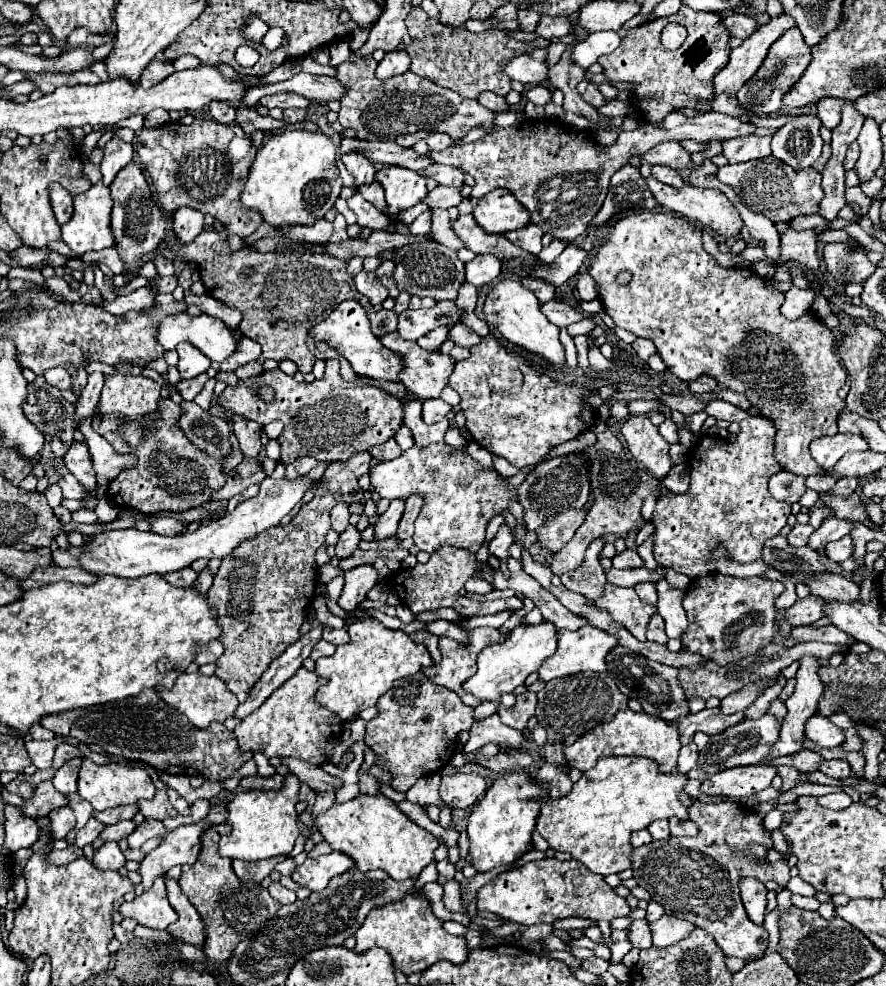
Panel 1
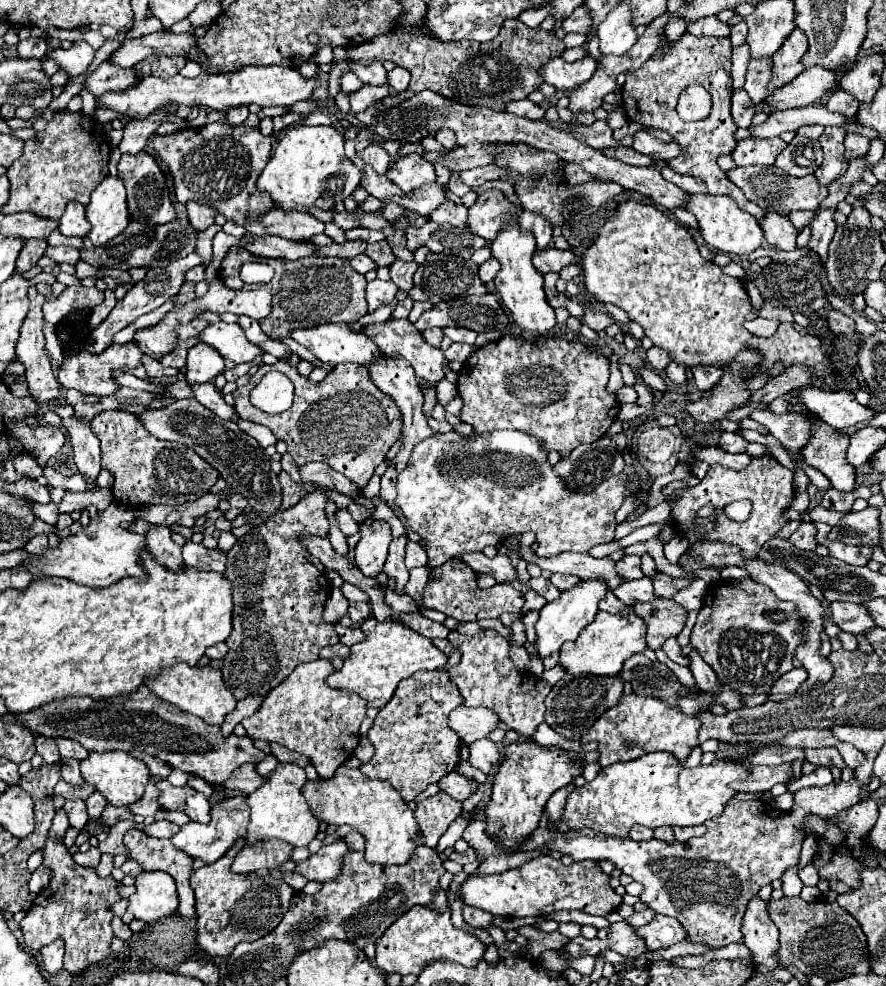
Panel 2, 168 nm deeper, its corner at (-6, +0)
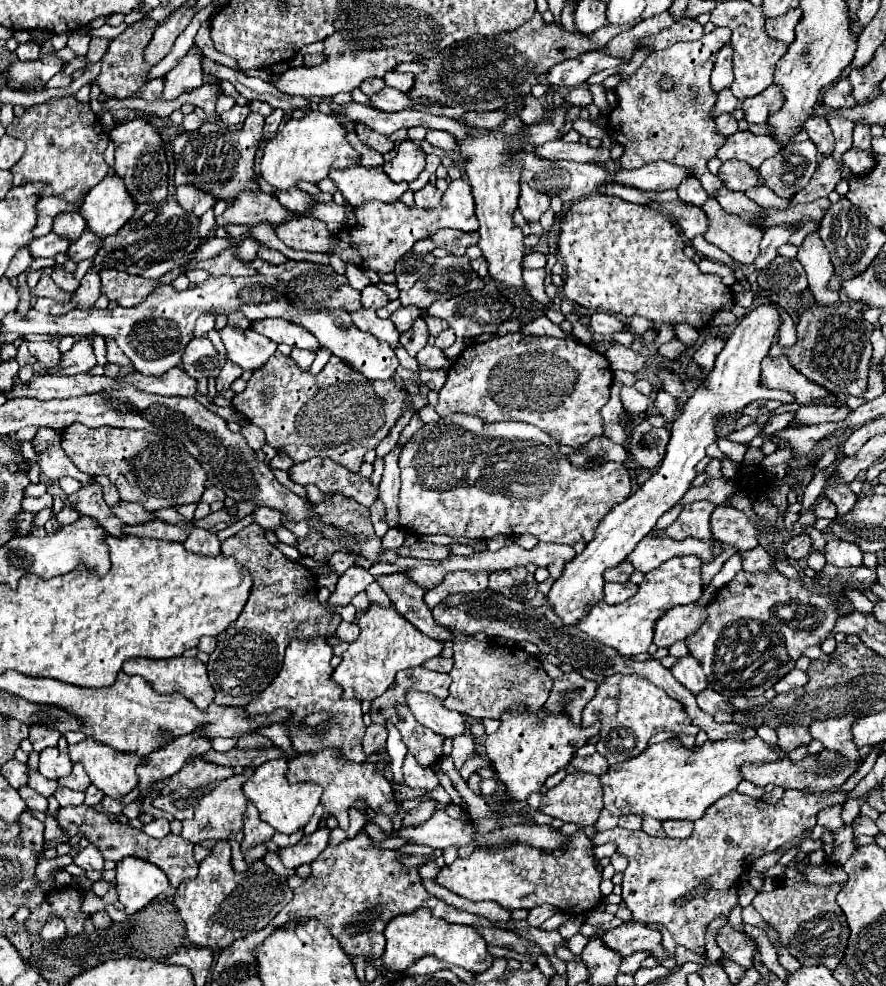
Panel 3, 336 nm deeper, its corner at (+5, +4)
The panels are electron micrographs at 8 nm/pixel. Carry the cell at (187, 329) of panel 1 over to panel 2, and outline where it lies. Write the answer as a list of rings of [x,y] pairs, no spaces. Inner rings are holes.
[[[216,322],[200,334],[200,340],[210,344],[212,348],[216,348],[224,358],[230,358],[236,364],[252,362],[256,356],[264,354],[264,350],[260,346],[252,344],[244,336],[244,330],[238,324]]]

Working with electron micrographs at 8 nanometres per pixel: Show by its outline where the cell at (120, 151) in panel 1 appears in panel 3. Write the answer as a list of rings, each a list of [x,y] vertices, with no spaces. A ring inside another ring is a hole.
[[[193,46],[189,54],[165,76],[165,90],[161,100],[175,100],[179,94],[205,84],[201,64],[199,64],[199,54],[201,50]]]

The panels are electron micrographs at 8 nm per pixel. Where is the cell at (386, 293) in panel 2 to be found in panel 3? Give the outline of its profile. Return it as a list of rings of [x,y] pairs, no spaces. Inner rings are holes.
[[[369,284],[369,286],[365,286],[361,290],[361,304],[363,304],[363,308],[379,310],[379,308],[387,306],[387,302],[389,302],[387,294],[379,286],[375,286],[375,284]]]

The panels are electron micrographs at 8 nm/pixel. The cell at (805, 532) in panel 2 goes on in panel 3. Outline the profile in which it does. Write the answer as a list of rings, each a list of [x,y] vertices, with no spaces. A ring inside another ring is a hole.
[[[799,534],[797,538],[787,538],[781,546],[781,550],[785,552],[785,556],[799,560],[799,558],[807,558],[811,552],[811,538],[809,534]]]

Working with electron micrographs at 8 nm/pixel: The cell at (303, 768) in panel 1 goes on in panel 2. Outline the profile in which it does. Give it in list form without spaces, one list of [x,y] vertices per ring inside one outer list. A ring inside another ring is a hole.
[[[270,744],[270,752],[272,752],[272,756],[276,756],[278,758],[278,762],[296,762],[298,766],[306,766],[310,760],[306,758],[306,756],[302,756],[302,754],[298,754],[298,752],[292,752],[292,750],[288,750],[286,746],[280,746],[280,744]]]

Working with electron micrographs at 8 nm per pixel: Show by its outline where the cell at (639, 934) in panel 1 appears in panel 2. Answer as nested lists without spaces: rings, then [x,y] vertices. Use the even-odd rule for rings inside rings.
[[[626,922],[610,924],[608,948],[618,952],[624,958],[634,958],[634,956],[640,956],[642,952],[646,952],[644,942],[640,942],[636,938],[636,930],[632,926],[628,926]]]

